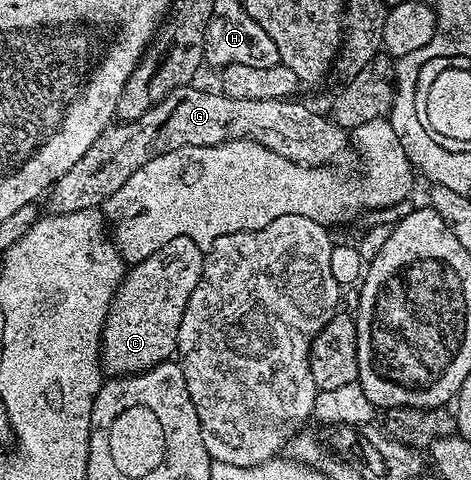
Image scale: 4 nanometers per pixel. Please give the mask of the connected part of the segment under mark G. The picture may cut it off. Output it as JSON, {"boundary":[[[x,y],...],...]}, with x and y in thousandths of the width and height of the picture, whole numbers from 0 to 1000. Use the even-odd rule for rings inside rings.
{"boundary":[[[420,177],[382,181],[363,194],[355,194],[350,206],[340,206],[327,223],[312,227],[304,244],[293,248],[268,248],[242,254],[210,285],[202,285],[202,302],[125,369],[125,377],[115,381],[102,400],[102,438],[117,448],[134,444],[159,444],[176,435],[195,431],[212,433],[244,394],[261,394],[261,377],[287,360],[287,352],[304,352],[312,335],[329,327],[346,327],[346,319],[363,319],[372,310],[391,306],[454,306],[482,294],[501,290],[531,290],[597,327],[609,327],[609,335],[626,335],[637,348],[686,348],[713,342],[715,329],[739,308],[745,298],[743,283],[735,267],[724,265],[696,238],[679,240],[673,231],[662,231],[648,215],[622,215],[620,204],[611,206],[501,206],[471,198],[467,188],[433,190]]]}

